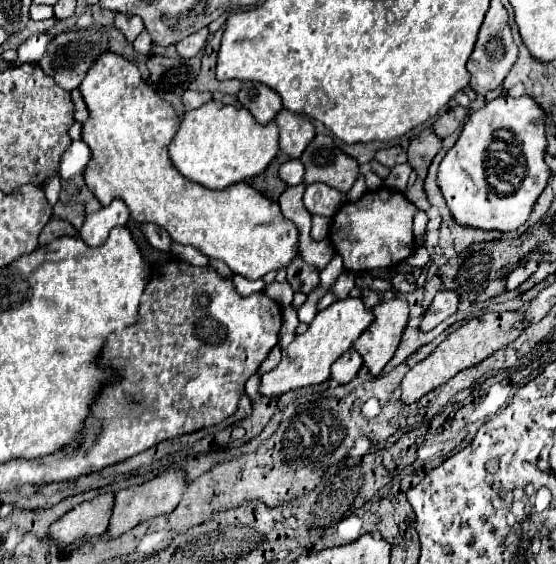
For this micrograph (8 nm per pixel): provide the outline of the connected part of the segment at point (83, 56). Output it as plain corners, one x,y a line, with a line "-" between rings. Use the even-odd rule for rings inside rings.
82,29
82,31
66,31
56,35
46,53
42,55
42,59
38,61
38,65
42,67
42,71
46,75
50,75
62,89
72,91
80,85
82,77
86,75
86,69
90,69
92,61
96,61
100,57
100,53
108,51
108,37
102,31
94,31
94,29

